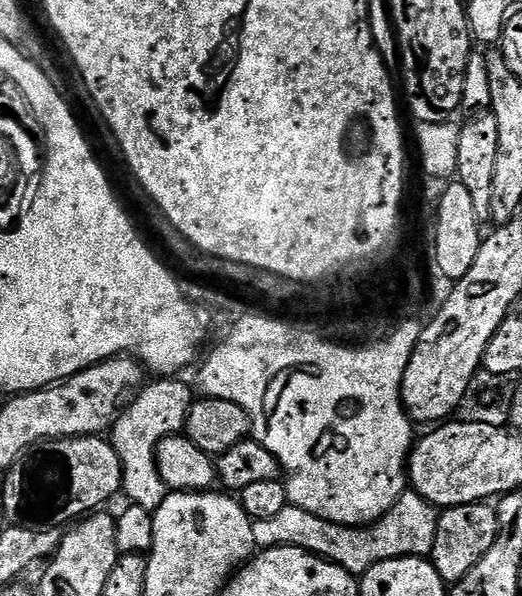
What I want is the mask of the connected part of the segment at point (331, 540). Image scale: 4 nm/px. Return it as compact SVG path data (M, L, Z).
M413 490L403 492L401 498L397 500L396 506L390 508L382 519L376 521L373 526L360 528L345 528L342 524L333 524L324 518L316 518L316 514L308 514L308 510L287 506L284 510L280 510L280 514L275 514L273 518L254 521L254 543L262 550L283 546L303 548L304 551L312 552L315 556L323 556L325 560L338 564L356 578L360 578L369 568L385 560L396 560L400 557L429 557L432 542L435 541L439 515L439 511L433 504L430 504Z

